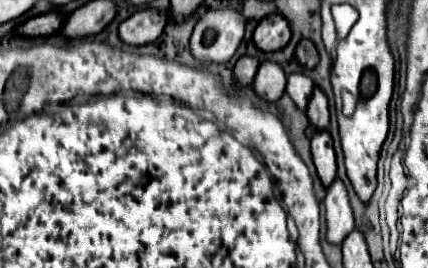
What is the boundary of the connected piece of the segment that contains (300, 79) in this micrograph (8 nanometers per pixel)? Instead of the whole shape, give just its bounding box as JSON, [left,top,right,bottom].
[287,73,313,109]

